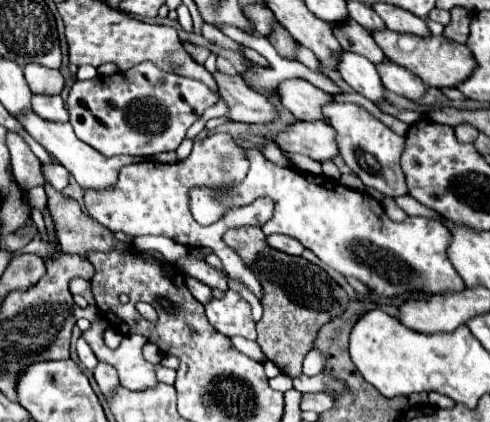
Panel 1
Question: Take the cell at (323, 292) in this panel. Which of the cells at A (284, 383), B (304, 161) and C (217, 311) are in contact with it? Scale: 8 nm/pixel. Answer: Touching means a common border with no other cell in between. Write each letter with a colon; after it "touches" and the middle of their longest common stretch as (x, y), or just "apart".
A: touches (286, 374)
B: apart
C: touches (256, 331)

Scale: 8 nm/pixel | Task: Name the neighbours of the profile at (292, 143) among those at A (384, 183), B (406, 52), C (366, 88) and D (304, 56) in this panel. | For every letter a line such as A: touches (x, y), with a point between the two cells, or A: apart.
A: touches (334, 136)
B: apart
C: apart
D: apart

